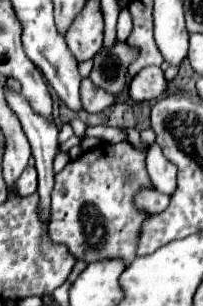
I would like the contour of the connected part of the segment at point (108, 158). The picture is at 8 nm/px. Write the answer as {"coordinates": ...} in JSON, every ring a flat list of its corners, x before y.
{"coordinates":[[99,143,103,147,97,147,93,151,83,153,79,159,69,161,67,167,55,175,55,187,51,193,51,221,49,221,49,237,55,243,65,243,77,259,85,261,97,261,105,257,117,257,123,261,131,261,135,257,137,247,137,233,147,217,145,213,137,211,133,207,133,193,141,187,151,187,147,171,145,171,145,153,137,151,133,145,119,143]]}

